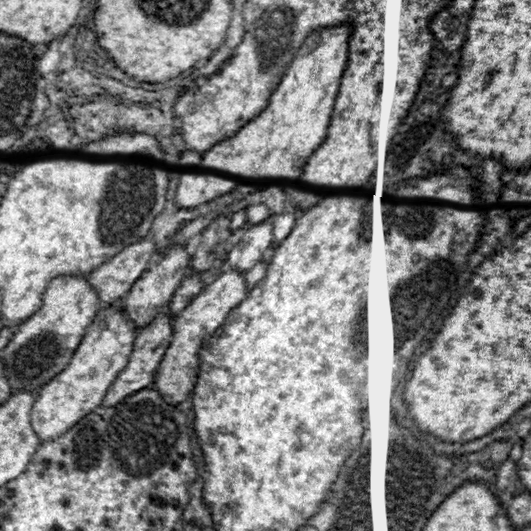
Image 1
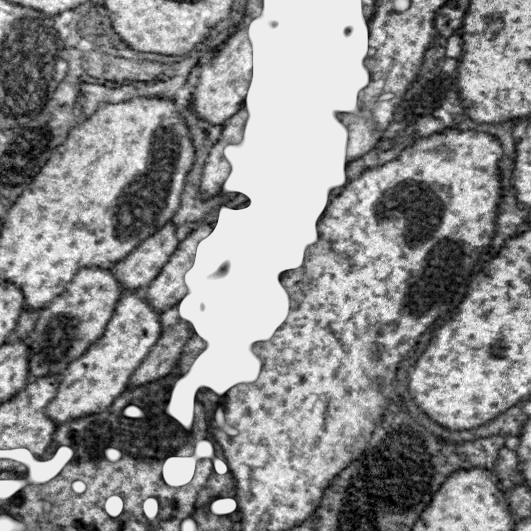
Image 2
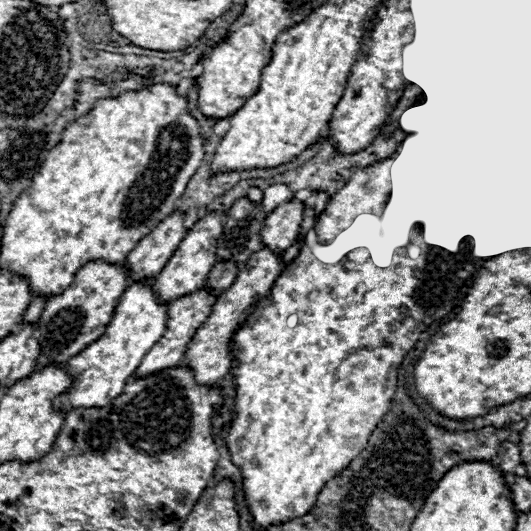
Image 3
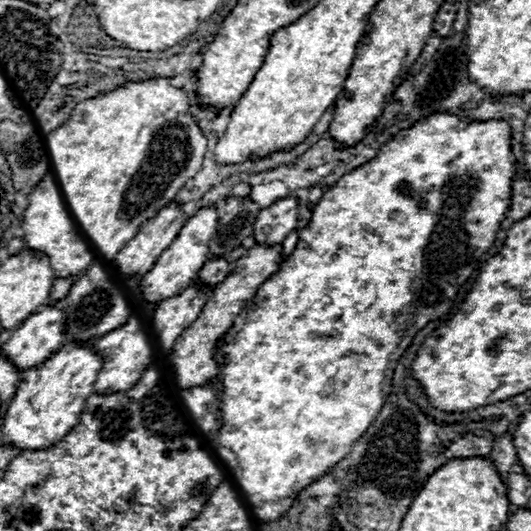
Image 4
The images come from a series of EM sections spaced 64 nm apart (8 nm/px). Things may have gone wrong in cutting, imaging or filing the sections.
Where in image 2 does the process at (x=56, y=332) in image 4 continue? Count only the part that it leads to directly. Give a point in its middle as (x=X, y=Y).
(x=6, y=370)

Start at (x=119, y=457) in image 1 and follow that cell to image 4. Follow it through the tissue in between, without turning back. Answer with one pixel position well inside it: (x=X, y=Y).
(x=137, y=469)

